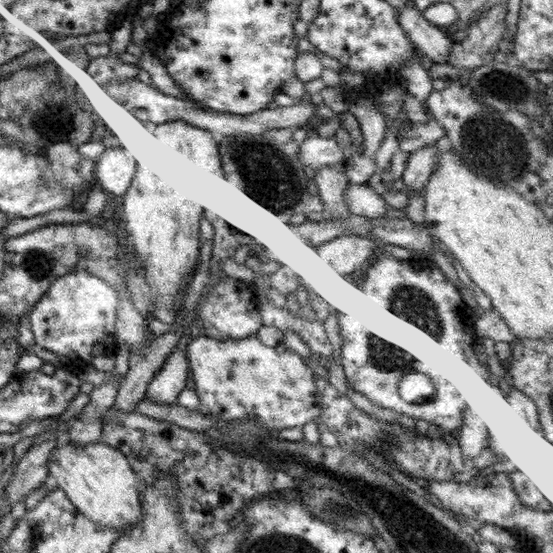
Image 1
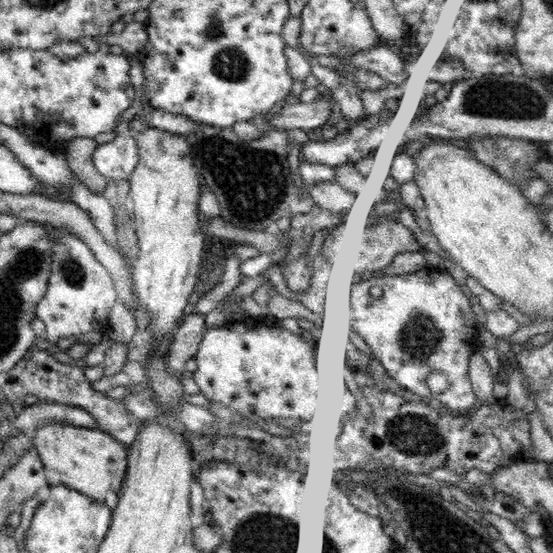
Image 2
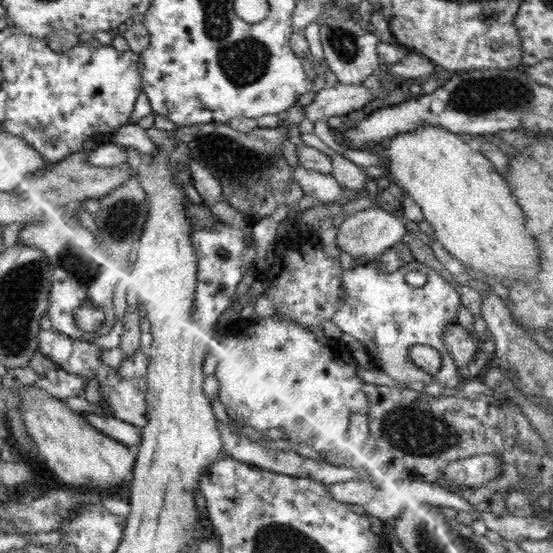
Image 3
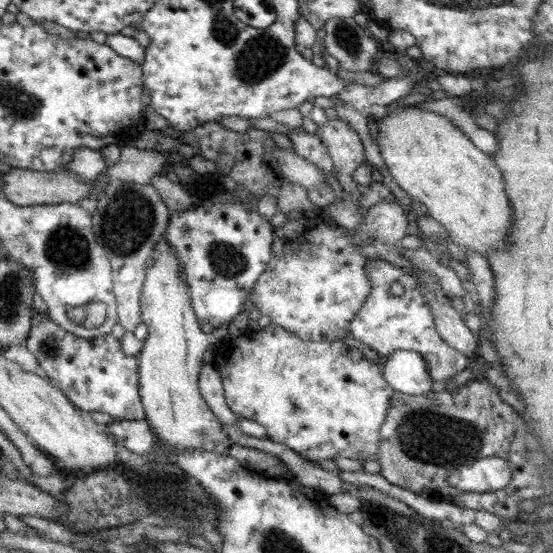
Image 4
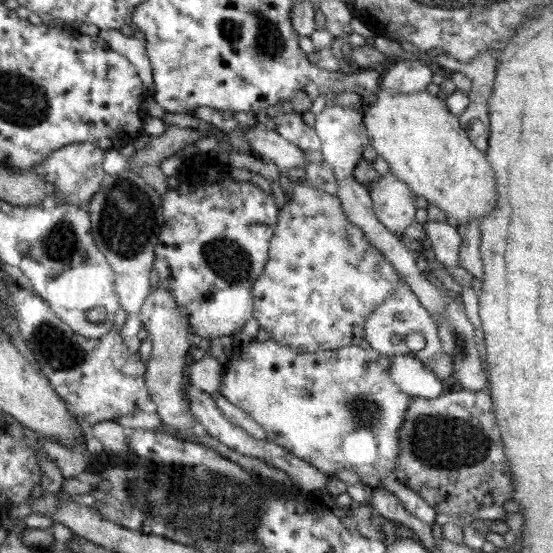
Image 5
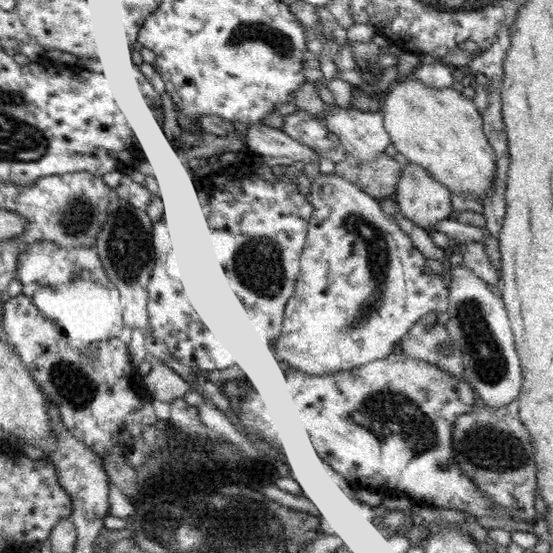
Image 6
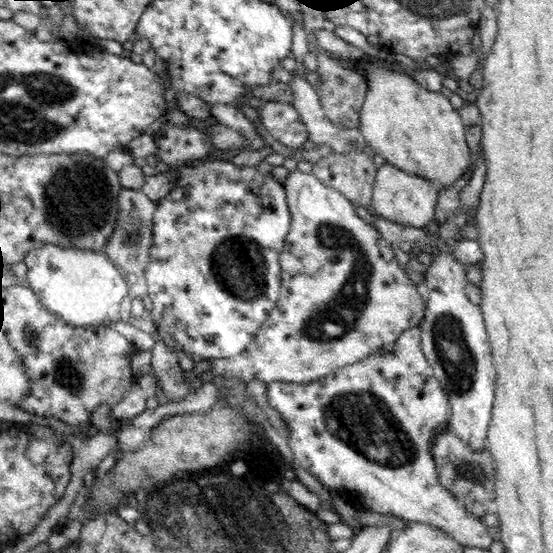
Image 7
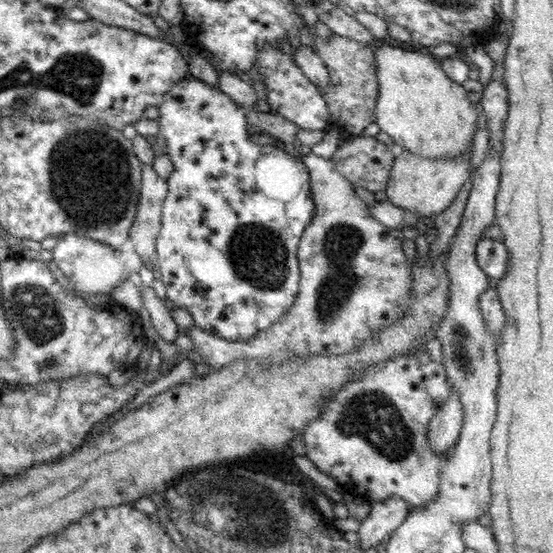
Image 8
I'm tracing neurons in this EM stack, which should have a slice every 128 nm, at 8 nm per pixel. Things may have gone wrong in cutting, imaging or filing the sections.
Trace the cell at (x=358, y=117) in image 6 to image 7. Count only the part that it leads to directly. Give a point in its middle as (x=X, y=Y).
(x=321, y=131)

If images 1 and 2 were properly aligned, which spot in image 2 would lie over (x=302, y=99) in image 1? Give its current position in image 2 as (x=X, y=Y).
(x=285, y=107)

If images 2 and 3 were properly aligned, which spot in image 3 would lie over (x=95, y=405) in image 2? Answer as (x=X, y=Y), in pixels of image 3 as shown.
(x=106, y=411)

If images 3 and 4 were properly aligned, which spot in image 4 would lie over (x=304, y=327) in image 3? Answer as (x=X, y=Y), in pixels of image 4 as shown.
(x=308, y=331)

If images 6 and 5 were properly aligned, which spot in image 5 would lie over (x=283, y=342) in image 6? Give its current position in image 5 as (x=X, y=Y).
(x=255, y=327)

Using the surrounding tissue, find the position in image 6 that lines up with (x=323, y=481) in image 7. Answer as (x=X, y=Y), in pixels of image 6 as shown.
(x=351, y=474)

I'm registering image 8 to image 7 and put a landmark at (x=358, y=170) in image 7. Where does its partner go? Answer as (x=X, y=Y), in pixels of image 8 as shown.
(x=375, y=163)

